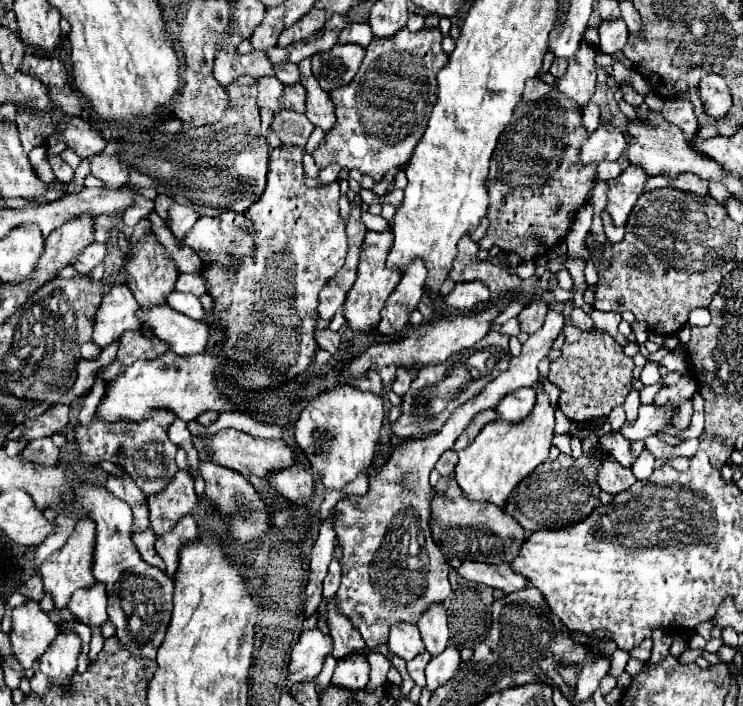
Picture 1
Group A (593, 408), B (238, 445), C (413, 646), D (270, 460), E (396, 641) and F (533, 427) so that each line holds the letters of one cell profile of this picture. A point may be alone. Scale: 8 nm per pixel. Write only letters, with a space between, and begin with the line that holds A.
A
B D
C E
F

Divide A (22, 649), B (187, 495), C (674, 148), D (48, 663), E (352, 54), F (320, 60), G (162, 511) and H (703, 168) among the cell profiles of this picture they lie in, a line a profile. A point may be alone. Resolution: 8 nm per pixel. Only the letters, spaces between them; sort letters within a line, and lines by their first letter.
A
B G
C H
D
E F

